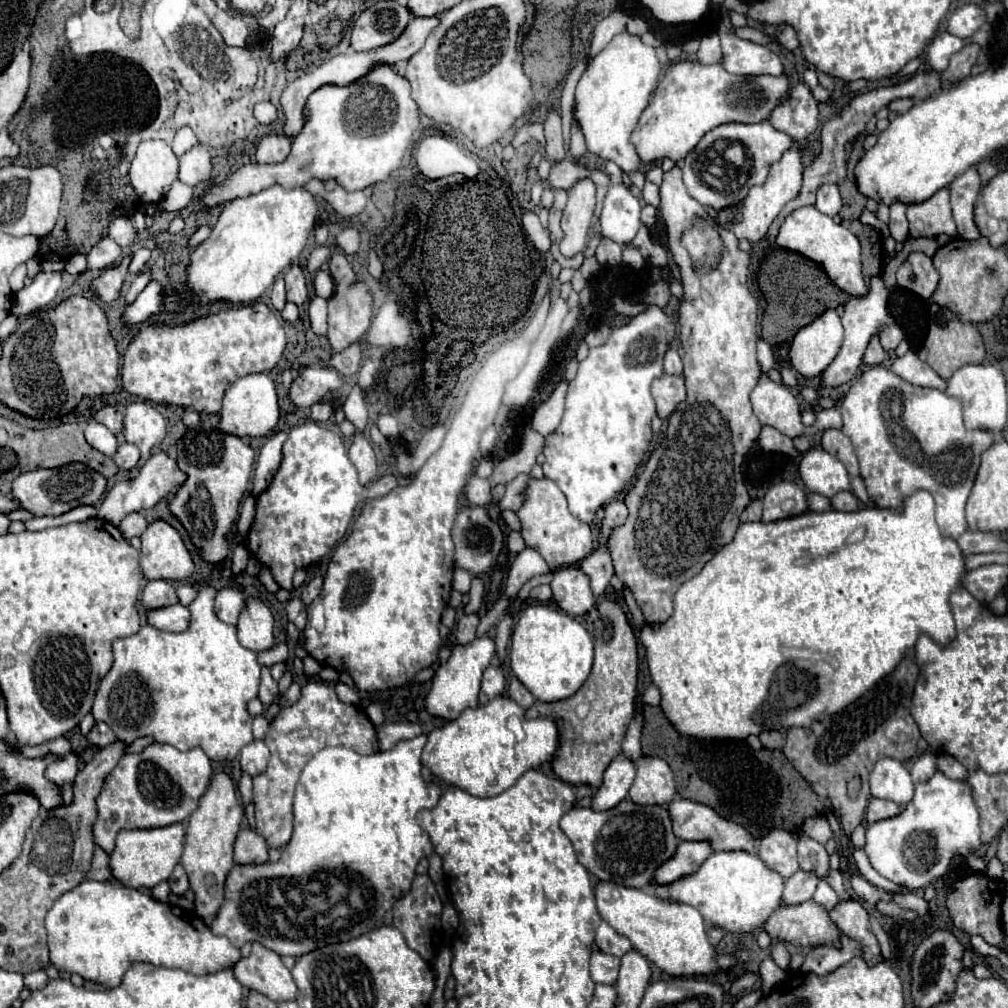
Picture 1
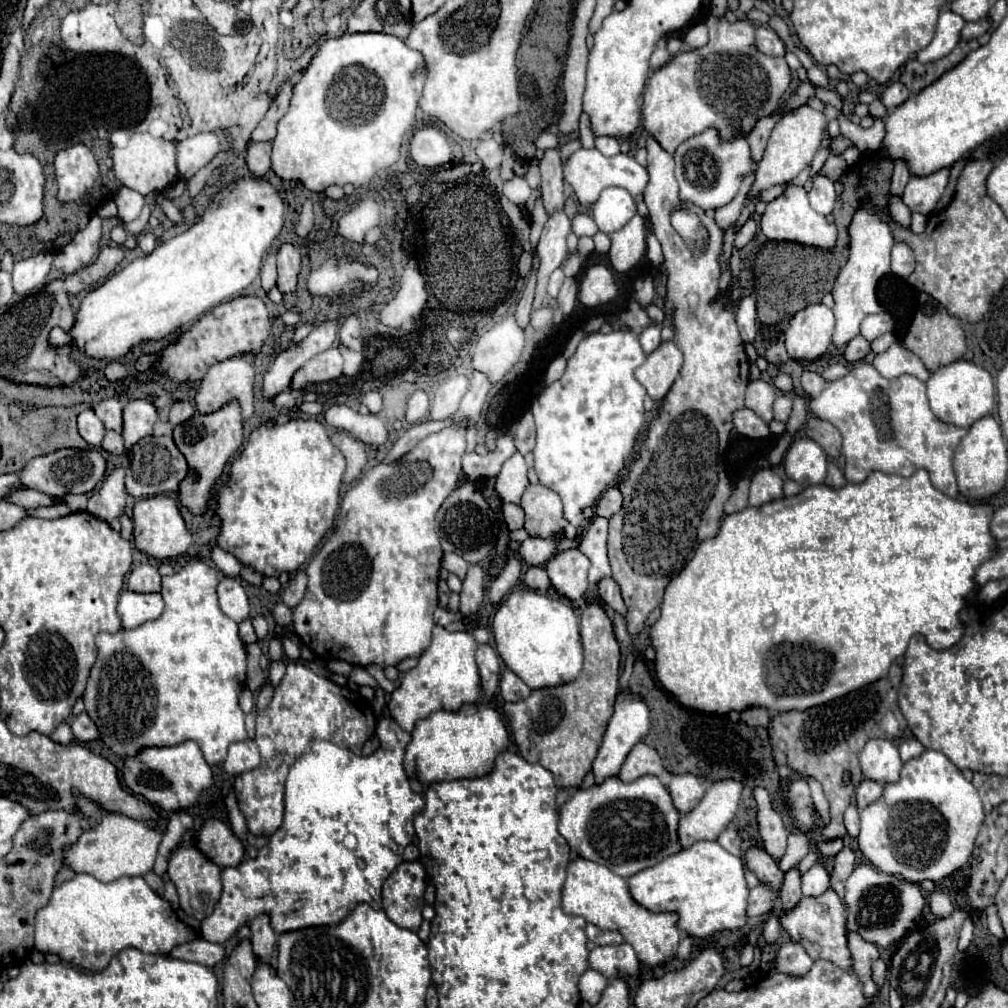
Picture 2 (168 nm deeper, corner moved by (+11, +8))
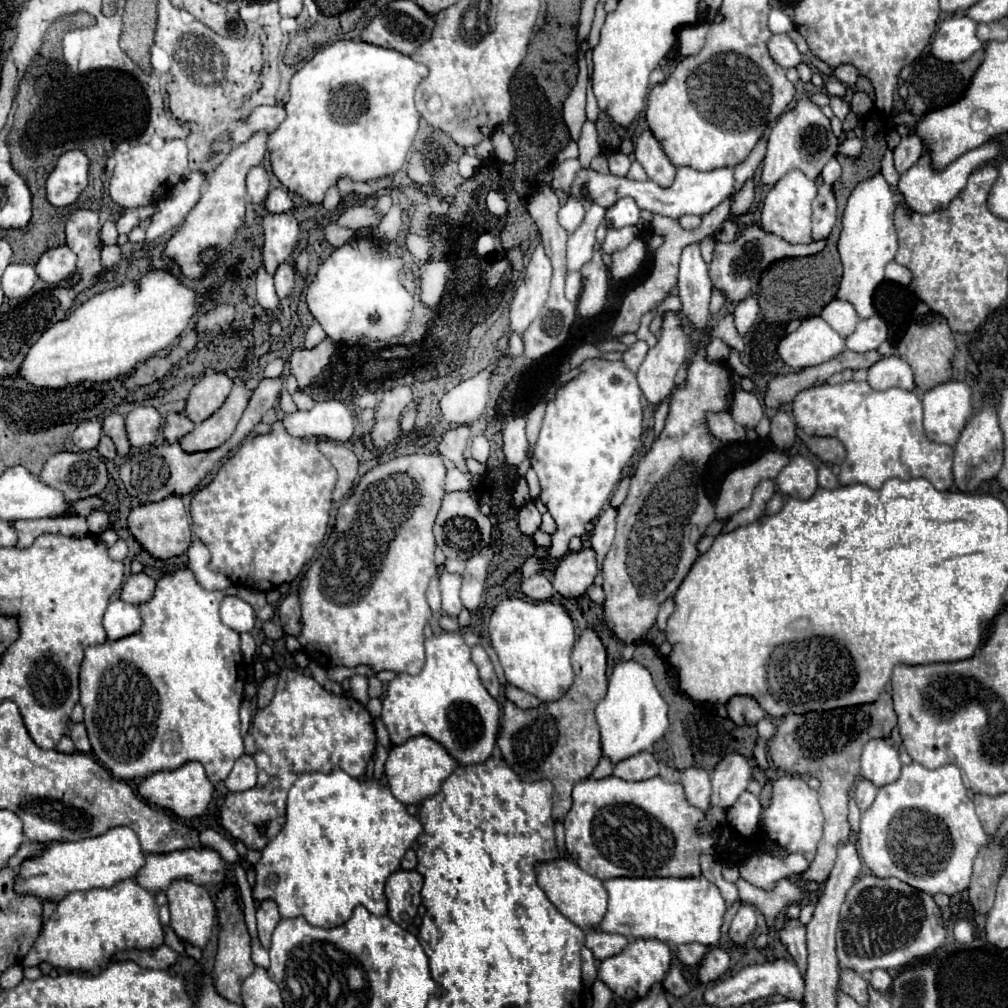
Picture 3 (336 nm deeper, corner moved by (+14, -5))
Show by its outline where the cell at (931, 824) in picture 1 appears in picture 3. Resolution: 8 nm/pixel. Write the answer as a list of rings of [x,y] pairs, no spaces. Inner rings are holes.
[[[918,762],[902,766],[900,778],[896,782],[878,788],[878,796],[874,804],[862,814],[858,840],[860,840],[860,856],[864,864],[878,878],[894,876],[916,890],[928,894],[944,892],[948,896],[960,894],[962,890],[968,888],[972,878],[972,864],[978,856],[978,850],[990,844],[990,836],[984,832],[974,812],[974,802],[960,780],[960,770],[952,764],[928,770]]]

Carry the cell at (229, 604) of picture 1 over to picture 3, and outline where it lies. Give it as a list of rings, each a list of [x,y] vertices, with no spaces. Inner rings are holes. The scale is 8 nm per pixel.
[[[224,596],[220,618],[224,624],[228,624],[238,634],[250,632],[254,628],[254,610],[248,602],[240,600],[238,596]]]

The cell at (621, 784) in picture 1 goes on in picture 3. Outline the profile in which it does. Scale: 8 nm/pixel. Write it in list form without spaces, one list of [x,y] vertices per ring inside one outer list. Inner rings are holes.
[[[620,660],[608,678],[608,694],[596,706],[596,722],[602,734],[602,754],[614,764],[634,756],[636,752],[650,750],[668,730],[668,704],[660,696],[652,674],[640,662]]]

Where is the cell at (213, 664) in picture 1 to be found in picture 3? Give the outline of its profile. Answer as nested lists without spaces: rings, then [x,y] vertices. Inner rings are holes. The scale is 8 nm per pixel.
[[[188,568],[176,570],[172,576],[162,576],[156,582],[154,596],[148,602],[138,606],[140,618],[142,618],[142,626],[140,626],[138,632],[134,632],[134,634],[130,634],[126,638],[120,638],[120,640],[114,640],[114,642],[104,642],[100,646],[92,646],[92,648],[84,650],[84,660],[82,660],[82,666],[80,666],[80,704],[84,708],[84,724],[86,724],[88,738],[90,738],[94,754],[98,756],[98,760],[106,768],[110,768],[110,772],[116,778],[120,778],[120,780],[144,780],[146,776],[150,776],[154,772],[176,770],[176,768],[180,768],[182,764],[186,764],[190,760],[198,760],[206,768],[208,780],[212,784],[216,784],[220,780],[226,780],[226,776],[230,774],[234,762],[244,754],[238,712],[240,712],[242,692],[244,692],[244,684],[246,684],[246,668],[244,668],[244,658],[242,658],[242,652],[240,652],[240,636],[232,628],[228,628],[226,624],[222,624],[220,614],[218,614],[224,596],[226,596],[224,592],[208,592],[208,590],[200,588],[200,584],[196,584],[196,578],[192,576],[192,572]],[[152,704],[158,708],[158,720],[156,720],[154,734],[152,734]],[[168,732],[176,734],[176,736],[172,736],[172,752],[170,754],[164,752],[164,736]]]

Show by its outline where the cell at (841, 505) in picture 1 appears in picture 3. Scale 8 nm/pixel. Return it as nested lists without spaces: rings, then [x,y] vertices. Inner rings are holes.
[[[820,466],[818,468],[818,484],[822,488],[838,488],[838,478],[832,474],[832,470],[828,466]]]

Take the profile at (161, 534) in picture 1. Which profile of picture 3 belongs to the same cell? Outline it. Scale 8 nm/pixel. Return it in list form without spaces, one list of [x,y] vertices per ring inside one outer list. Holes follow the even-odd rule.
[[[176,494],[166,496],[158,502],[148,502],[138,508],[134,508],[128,516],[128,526],[134,538],[142,544],[146,552],[150,552],[154,558],[172,558],[178,554],[184,554],[190,544],[190,522],[188,514],[184,510],[182,498]]]

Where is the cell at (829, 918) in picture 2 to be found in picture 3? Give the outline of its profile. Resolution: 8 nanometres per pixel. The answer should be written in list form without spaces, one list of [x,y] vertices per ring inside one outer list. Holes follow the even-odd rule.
[[[842,970],[840,976],[842,976],[840,990],[846,992],[848,996],[852,996],[860,1006],[868,1006],[868,984],[866,984],[866,980],[852,970]]]

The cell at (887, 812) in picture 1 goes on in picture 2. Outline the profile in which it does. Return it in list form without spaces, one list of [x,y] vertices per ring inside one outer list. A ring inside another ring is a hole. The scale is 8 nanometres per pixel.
[[[863,779],[861,785],[857,787],[857,807],[863,809],[863,807],[875,803],[881,795],[883,795],[883,785],[881,785],[881,783]]]

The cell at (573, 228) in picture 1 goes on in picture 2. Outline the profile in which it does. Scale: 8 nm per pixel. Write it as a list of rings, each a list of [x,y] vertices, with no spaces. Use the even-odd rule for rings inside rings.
[[[557,209],[555,213],[549,215],[541,241],[539,241],[539,255],[541,255],[541,267],[537,273],[537,291],[535,291],[535,301],[533,309],[539,309],[545,299],[547,299],[547,279],[549,275],[563,263],[567,257],[567,235],[571,231],[571,219],[563,209]]]

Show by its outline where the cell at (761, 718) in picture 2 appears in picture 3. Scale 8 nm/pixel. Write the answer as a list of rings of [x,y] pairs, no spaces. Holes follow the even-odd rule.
[[[732,696],[726,702],[726,710],[728,710],[730,720],[738,726],[756,724],[766,716],[764,710],[760,708],[760,704],[752,696]]]

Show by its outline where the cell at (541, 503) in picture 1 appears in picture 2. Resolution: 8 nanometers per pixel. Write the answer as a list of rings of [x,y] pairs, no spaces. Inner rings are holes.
[[[531,483],[525,489],[519,505],[525,511],[523,527],[531,537],[575,539],[577,529],[563,517],[561,499],[553,489],[541,483]]]

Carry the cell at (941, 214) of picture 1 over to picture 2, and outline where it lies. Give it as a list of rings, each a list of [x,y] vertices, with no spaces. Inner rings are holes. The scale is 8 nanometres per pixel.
[[[941,169],[927,177],[911,177],[905,187],[905,193],[903,193],[903,203],[911,211],[929,215],[935,209],[941,193],[947,185],[947,177],[949,177],[947,169]]]

